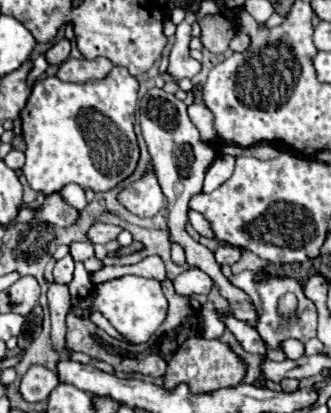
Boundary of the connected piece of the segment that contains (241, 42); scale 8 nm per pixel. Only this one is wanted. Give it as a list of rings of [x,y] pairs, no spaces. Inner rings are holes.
[[[238,32],[234,36],[234,40],[230,42],[230,50],[234,50],[234,52],[244,52],[248,46],[250,46],[250,36],[244,32]]]

